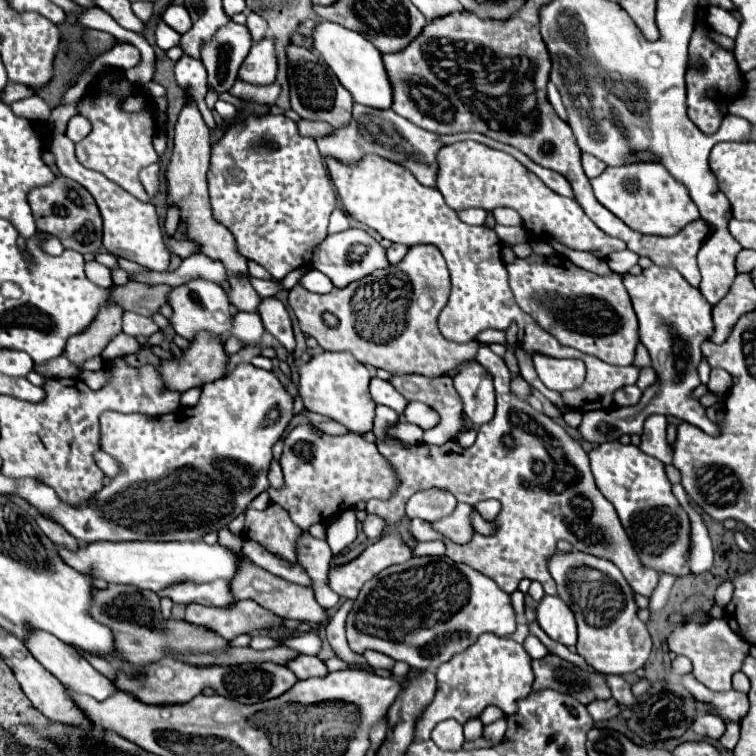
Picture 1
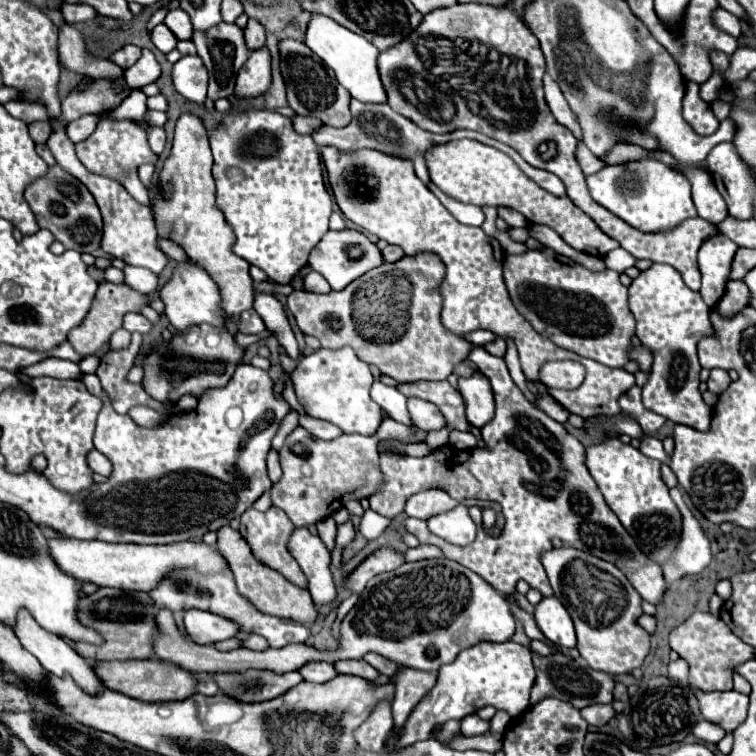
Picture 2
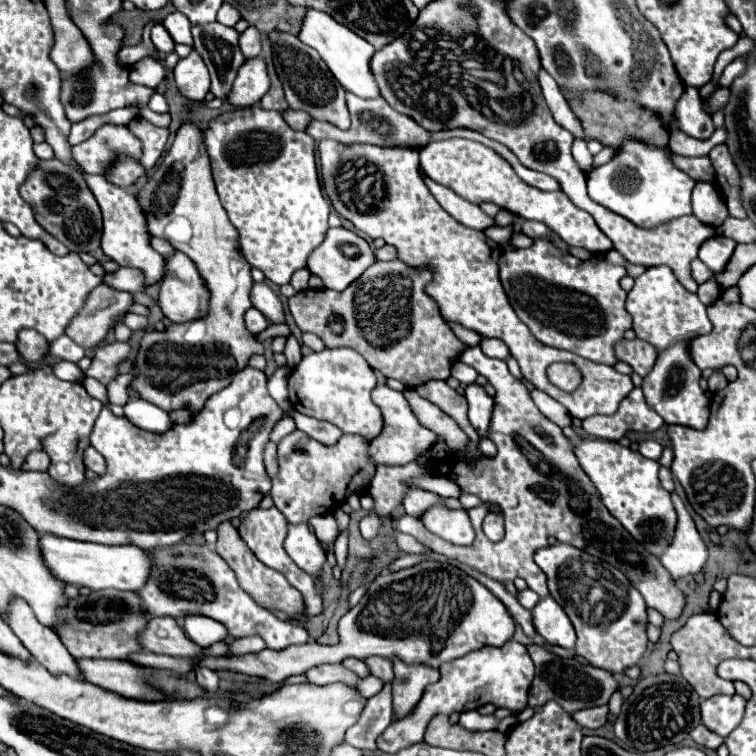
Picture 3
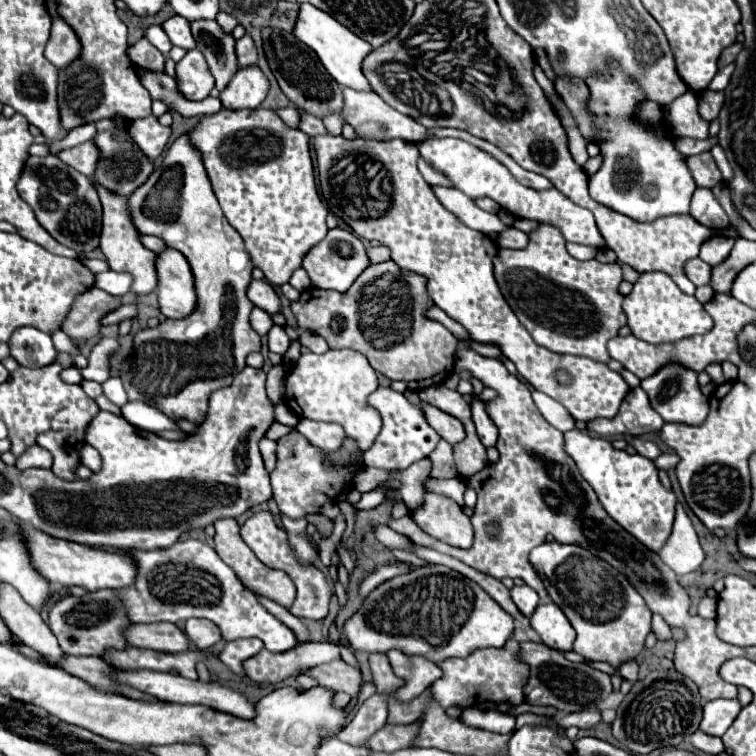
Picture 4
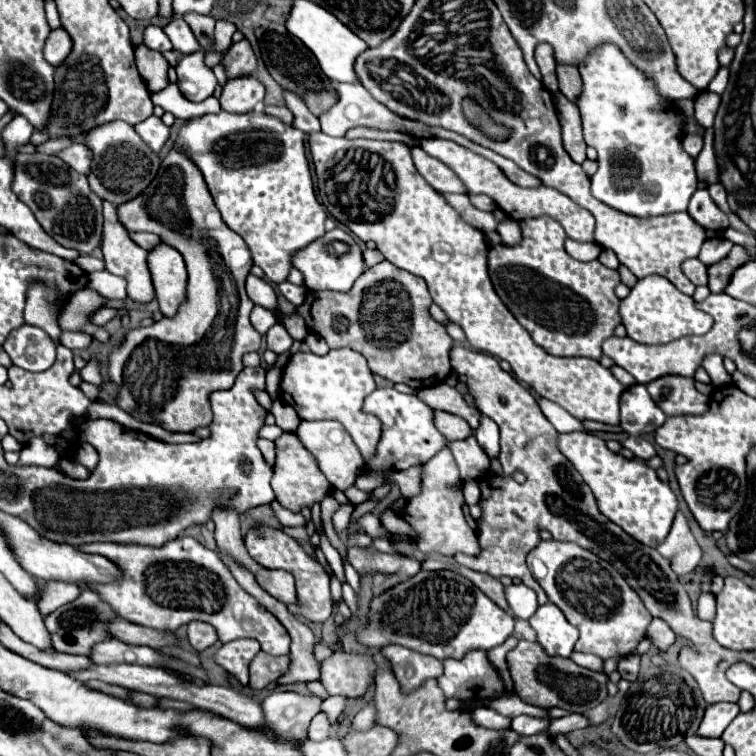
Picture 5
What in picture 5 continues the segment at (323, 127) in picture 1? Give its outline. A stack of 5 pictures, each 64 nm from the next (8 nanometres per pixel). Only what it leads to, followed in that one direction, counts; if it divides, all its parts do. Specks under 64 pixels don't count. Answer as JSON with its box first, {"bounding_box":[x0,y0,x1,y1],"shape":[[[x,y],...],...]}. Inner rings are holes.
{"bounding_box":[264,106,292,124],"shape":[[[264,106],[264,112],[280,118],[284,124],[292,124],[292,112],[286,106]]]}

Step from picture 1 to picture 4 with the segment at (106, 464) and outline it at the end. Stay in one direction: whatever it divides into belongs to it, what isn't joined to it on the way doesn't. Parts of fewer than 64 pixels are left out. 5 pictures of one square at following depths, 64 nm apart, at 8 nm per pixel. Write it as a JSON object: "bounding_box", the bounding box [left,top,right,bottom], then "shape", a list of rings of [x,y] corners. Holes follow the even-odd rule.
{"bounding_box":[80,444,102,472],"shape":[[[86,444],[86,446],[82,448],[82,452],[80,452],[80,462],[82,462],[84,466],[88,466],[92,472],[98,472],[100,466],[102,466],[100,454],[98,454],[90,444]]]}

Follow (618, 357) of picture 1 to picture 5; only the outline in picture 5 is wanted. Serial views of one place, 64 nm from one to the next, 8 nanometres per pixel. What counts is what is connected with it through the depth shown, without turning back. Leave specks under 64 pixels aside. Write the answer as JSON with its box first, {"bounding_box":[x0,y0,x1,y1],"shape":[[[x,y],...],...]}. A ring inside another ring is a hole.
{"bounding_box":[488,216,620,360],"shape":[[[550,216],[528,218],[520,222],[522,240],[516,246],[492,246],[488,252],[488,274],[492,286],[514,318],[528,330],[532,340],[542,346],[552,356],[586,356],[598,360],[602,356],[602,342],[614,334],[616,324],[620,324],[618,296],[614,288],[620,284],[616,270],[606,268],[598,260],[578,262],[564,250],[566,232]]]}

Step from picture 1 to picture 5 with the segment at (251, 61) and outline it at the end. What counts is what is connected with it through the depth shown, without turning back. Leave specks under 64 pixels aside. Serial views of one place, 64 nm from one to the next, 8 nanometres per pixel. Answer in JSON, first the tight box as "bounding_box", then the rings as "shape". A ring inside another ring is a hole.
{"bounding_box":[220,76,264,114],"shape":[[[242,76],[236,80],[228,80],[224,84],[220,106],[226,112],[242,114],[258,108],[264,100],[264,86],[258,82],[256,76]]]}

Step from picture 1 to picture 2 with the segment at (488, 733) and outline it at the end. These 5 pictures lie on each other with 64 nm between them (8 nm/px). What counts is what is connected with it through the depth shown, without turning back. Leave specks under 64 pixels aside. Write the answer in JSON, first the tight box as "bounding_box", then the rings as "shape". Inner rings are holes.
{"bounding_box":[490,710,510,732],"shape":[[[498,710],[496,716],[490,720],[490,730],[492,732],[504,732],[506,726],[508,726],[508,722],[510,722],[510,716],[504,714],[502,710]]]}

